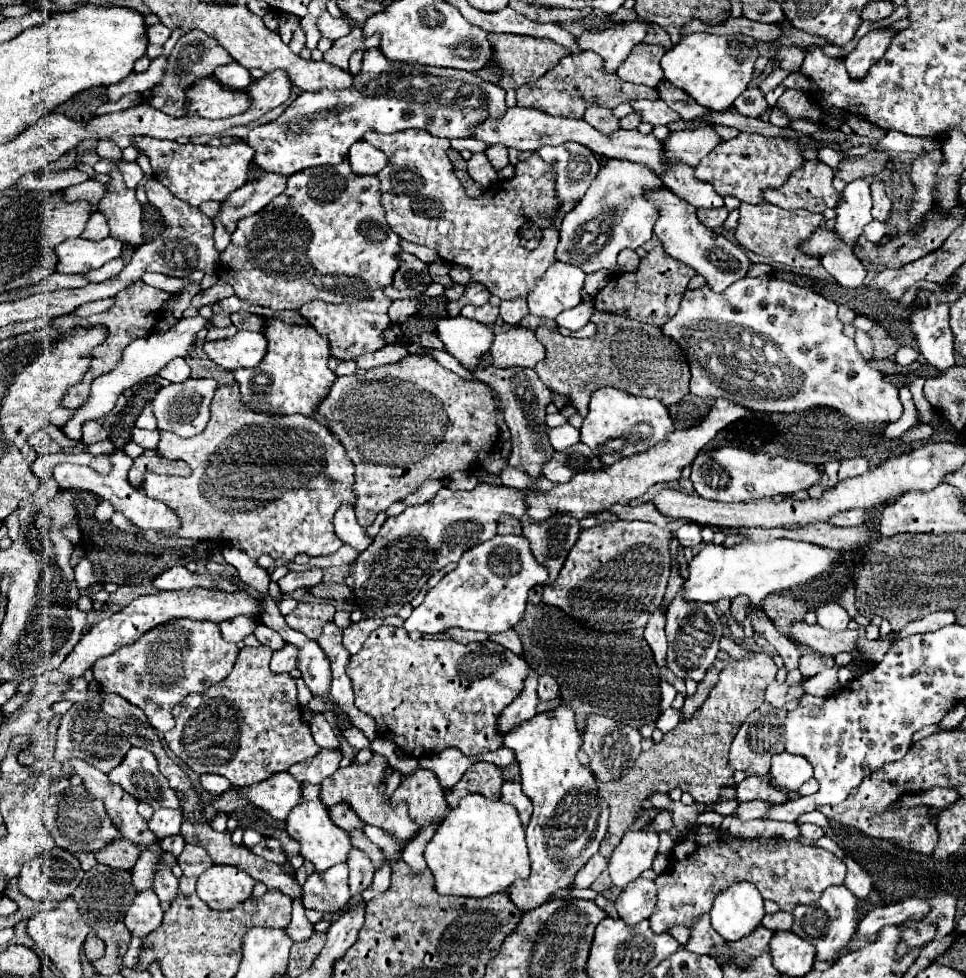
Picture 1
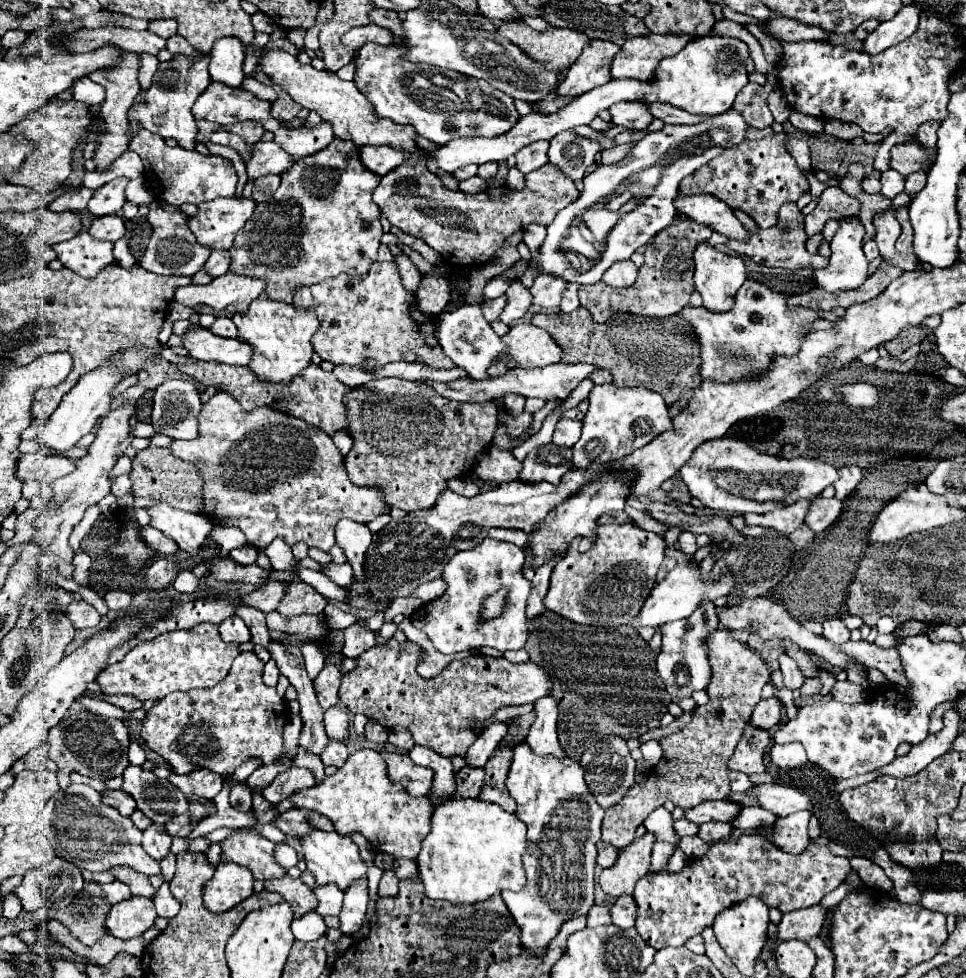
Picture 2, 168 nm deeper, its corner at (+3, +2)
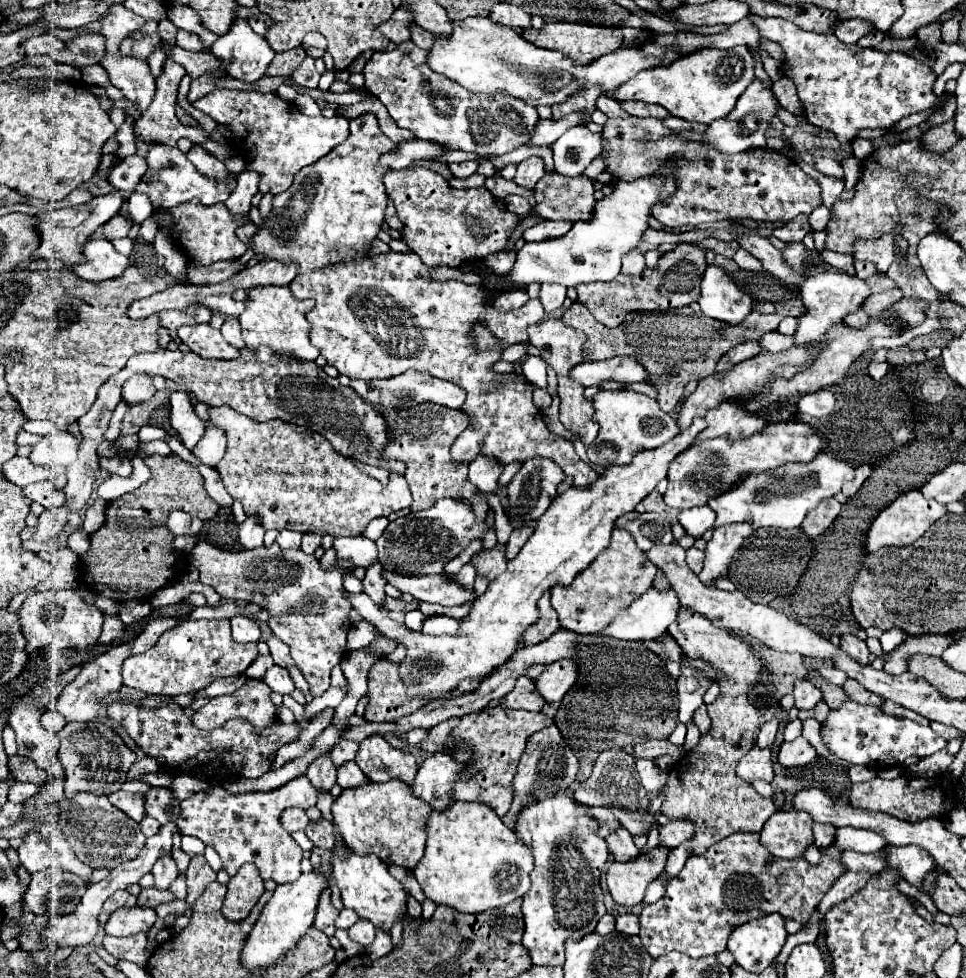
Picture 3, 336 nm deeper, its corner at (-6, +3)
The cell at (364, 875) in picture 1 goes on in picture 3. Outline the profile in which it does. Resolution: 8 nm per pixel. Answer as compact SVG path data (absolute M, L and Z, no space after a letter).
M359 919L355 925L351 925L351 929L347 929L351 941L359 943L361 947L369 947L375 939L375 925L367 919Z

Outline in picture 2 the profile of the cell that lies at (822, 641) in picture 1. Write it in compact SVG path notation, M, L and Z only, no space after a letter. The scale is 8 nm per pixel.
M864 640L860 642L846 642L842 646L838 646L842 652L854 656L856 660L864 662L866 668L878 668L888 680L892 680L898 686L910 686L900 656L896 654L894 648L880 648L876 644L868 644Z

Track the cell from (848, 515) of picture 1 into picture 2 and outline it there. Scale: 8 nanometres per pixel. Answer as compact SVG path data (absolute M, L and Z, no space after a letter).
M814 498L810 502L804 524L812 532L824 532L842 514L842 502L838 498Z

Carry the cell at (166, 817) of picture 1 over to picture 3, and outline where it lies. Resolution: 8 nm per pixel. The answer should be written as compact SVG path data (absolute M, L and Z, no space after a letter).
M161 855L157 859L157 863L153 865L151 873L155 875L155 887L157 889L167 889L169 883L179 875L179 869L177 869L177 863L171 855L167 855L167 857Z

